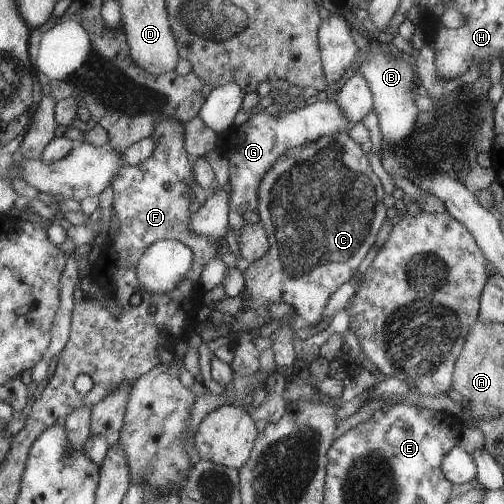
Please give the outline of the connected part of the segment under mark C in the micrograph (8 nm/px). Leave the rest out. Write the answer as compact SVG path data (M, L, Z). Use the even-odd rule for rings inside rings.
M341 130L341 132L323 136L314 142L307 142L305 145L299 146L299 148L291 148L291 150L287 150L273 168L267 172L267 175L259 188L259 206L257 214L259 215L263 226L265 226L268 231L270 252L267 252L267 255L263 259L251 264L249 269L244 272L244 282L246 285L244 290L244 302L247 308L236 317L235 324L232 326L233 332L231 333L235 336L235 334L239 332L239 336L235 336L234 344L231 345L235 356L233 362L229 365L232 368L234 377L243 378L243 376L255 374L257 373L257 370L259 370L259 356L261 356L262 352L257 348L255 338L258 338L257 332L259 332L259 328L263 328L263 326L269 324L269 322L273 320L273 314L269 312L269 303L288 303L298 311L299 320L302 324L319 325L321 320L323 320L323 314L325 314L325 308L327 308L329 300L335 292L339 291L339 288L343 287L343 284L351 281L351 278L355 276L361 262L363 262L365 256L372 250L373 244L377 242L377 234L379 234L381 226L387 221L387 206L383 204L383 200L385 200L385 188L383 188L383 182L381 182L381 178L373 172L371 162L366 160L369 156L366 156L365 152L363 152L361 144L357 144L348 133L347 130Z

